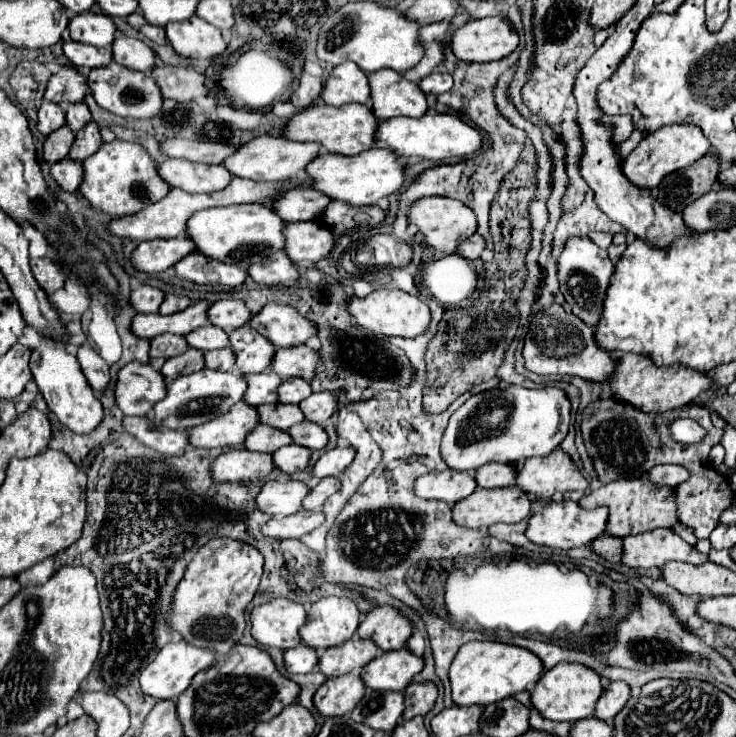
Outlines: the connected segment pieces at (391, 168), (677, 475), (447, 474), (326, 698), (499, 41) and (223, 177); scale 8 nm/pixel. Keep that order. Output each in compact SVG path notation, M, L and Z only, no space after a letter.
M373 147L369 151L361 151L357 155L339 155L323 151L311 165L307 165L307 175L313 177L315 189L327 193L331 199L341 199L351 205L375 205L379 199L399 193L405 181L405 163L401 157L387 147Z
M655 465L649 471L649 479L661 487L677 487L679 483L687 481L689 471L683 465Z
M431 471L415 481L415 493L423 499L439 499L449 505L469 497L477 489L475 475L469 471Z
M347 673L341 677L327 679L315 693L313 703L321 715L339 717L351 713L365 695L365 683L359 675Z
M503 17L473 19L451 37L451 51L457 59L489 63L511 55L519 47L519 33Z
M167 159L159 175L171 185L189 193L215 193L225 189L233 175L223 165L203 165L187 159Z

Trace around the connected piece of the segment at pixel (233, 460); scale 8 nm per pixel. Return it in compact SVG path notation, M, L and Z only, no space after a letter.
M231 449L219 455L211 463L211 475L215 481L251 481L265 479L273 471L275 463L269 453L257 453L249 449Z

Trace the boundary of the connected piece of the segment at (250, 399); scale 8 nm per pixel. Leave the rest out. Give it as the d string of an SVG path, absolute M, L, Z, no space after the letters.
M263 371L257 375L247 377L247 397L243 397L249 405L263 405L263 403L277 403L279 401L279 385L281 377L271 371Z

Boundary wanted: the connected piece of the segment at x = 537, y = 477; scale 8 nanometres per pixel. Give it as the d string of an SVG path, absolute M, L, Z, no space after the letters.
M555 449L551 457L527 459L519 469L517 485L535 495L533 499L555 499L569 491L585 491L587 481L573 459L563 449Z

